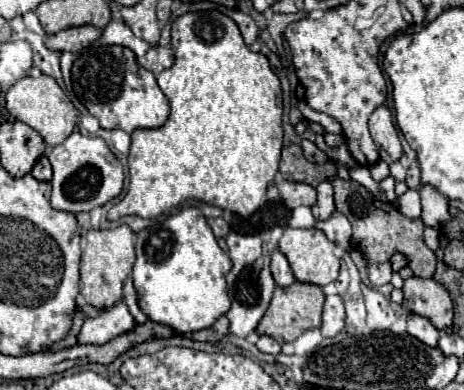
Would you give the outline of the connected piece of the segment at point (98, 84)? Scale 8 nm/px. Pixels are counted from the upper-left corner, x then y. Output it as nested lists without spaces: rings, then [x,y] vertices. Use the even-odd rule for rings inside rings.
[[[101,45],[85,49],[73,63],[71,79],[73,89],[87,111],[99,119],[103,129],[113,129],[113,145],[123,155],[129,153],[131,145],[131,137],[127,133],[133,133],[135,129],[161,127],[169,117],[169,101],[159,89],[155,75],[143,69],[135,53],[127,47]]]

